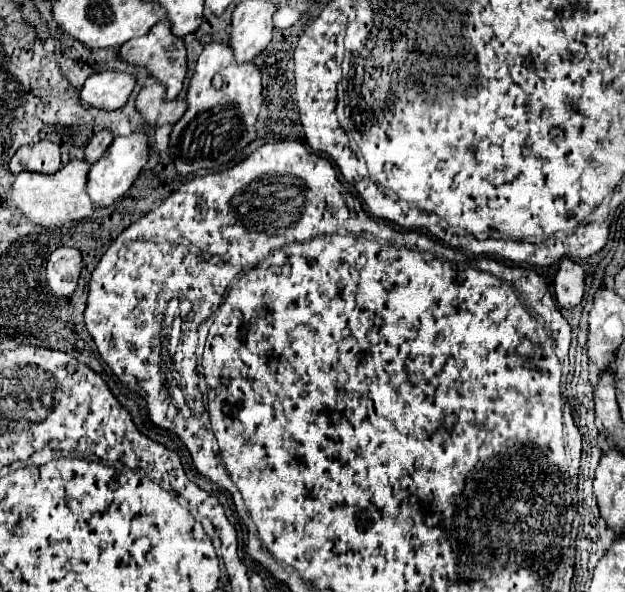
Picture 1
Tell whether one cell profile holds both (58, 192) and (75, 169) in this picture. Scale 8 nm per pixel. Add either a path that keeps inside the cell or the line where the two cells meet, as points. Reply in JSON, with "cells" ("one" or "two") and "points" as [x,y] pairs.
{"cells":"one","points":[[68,182]]}

